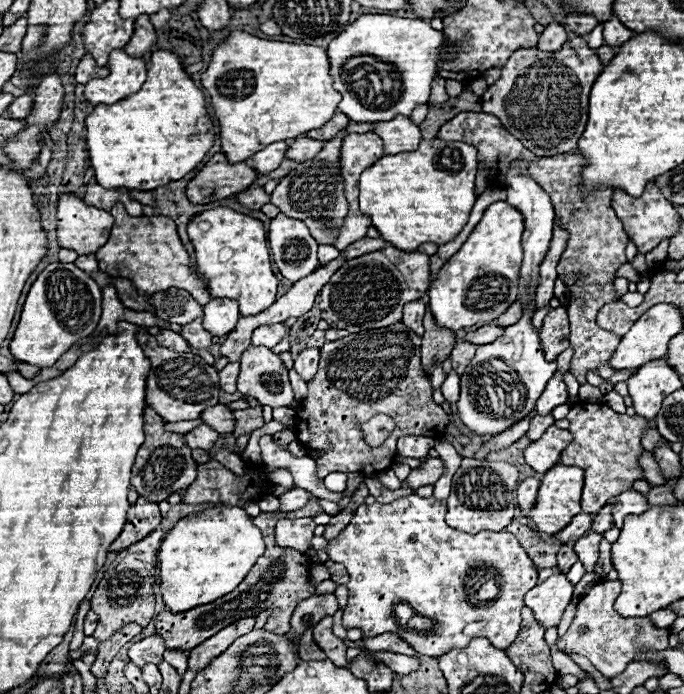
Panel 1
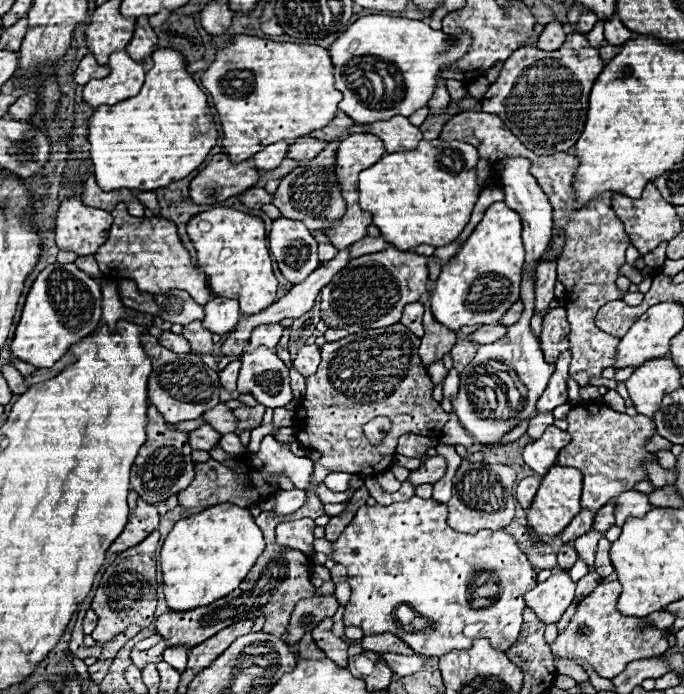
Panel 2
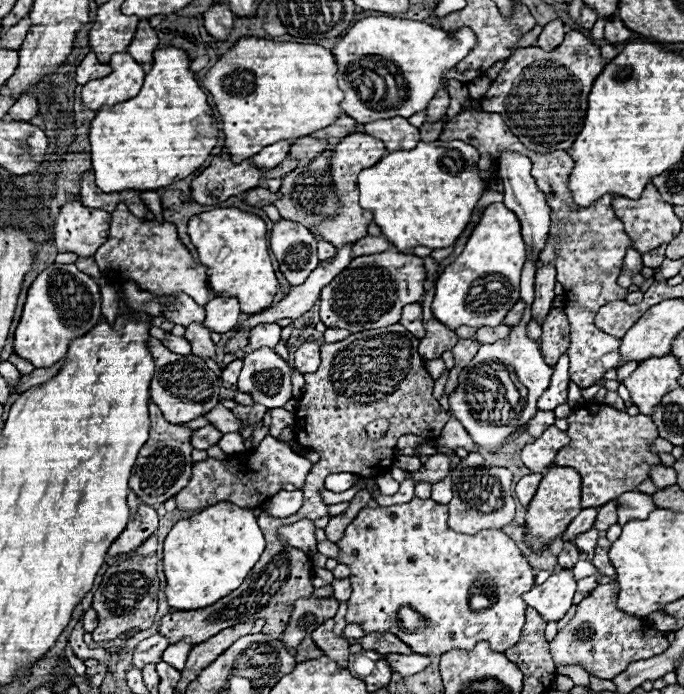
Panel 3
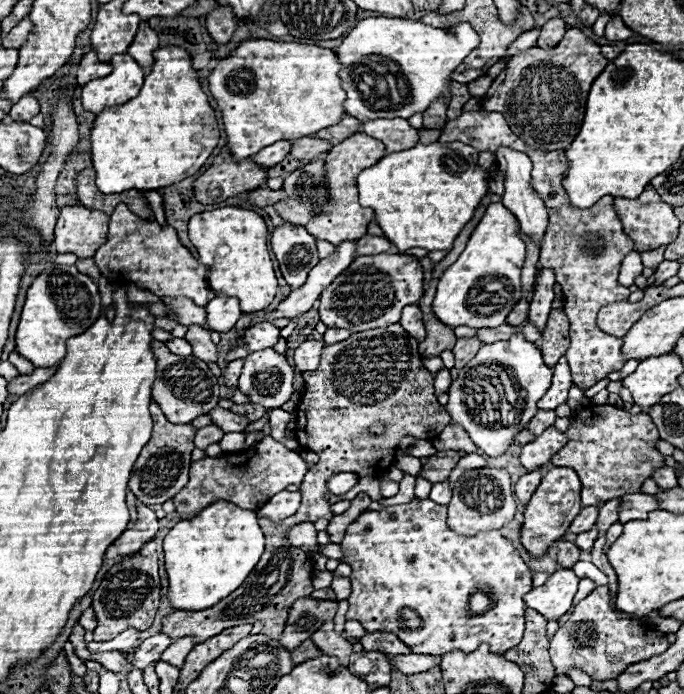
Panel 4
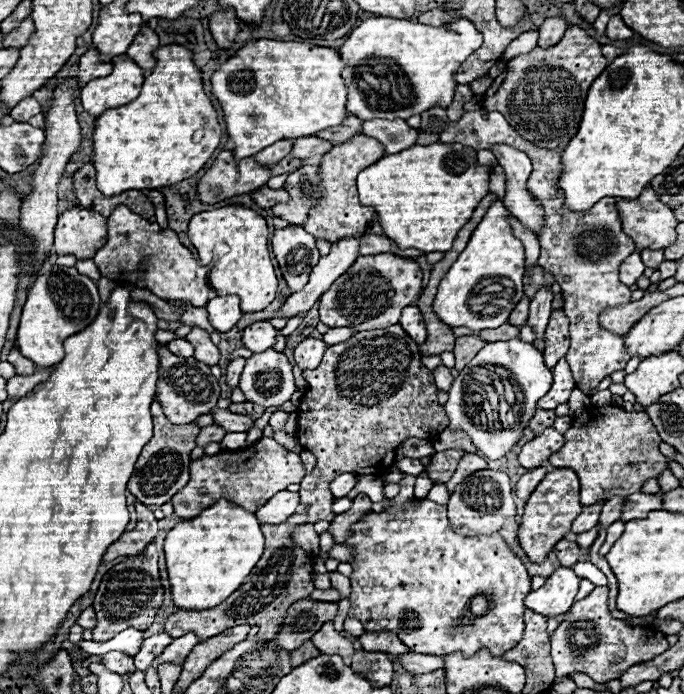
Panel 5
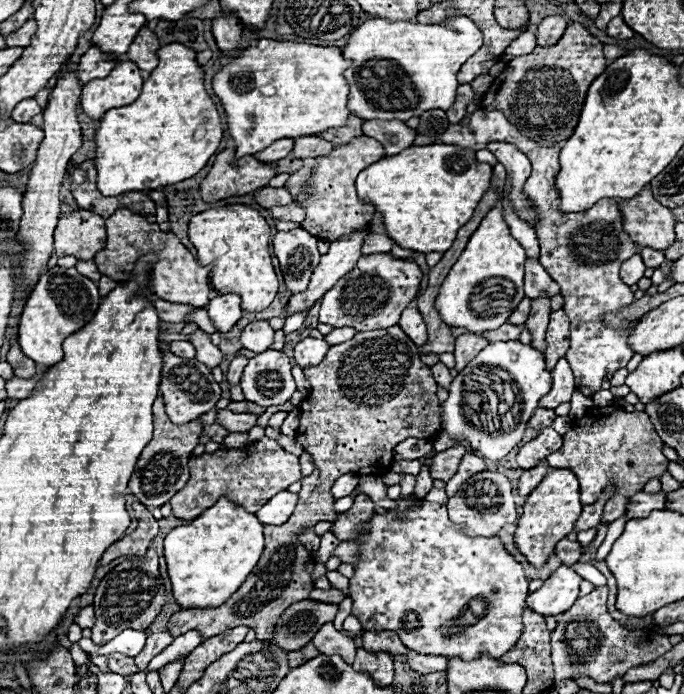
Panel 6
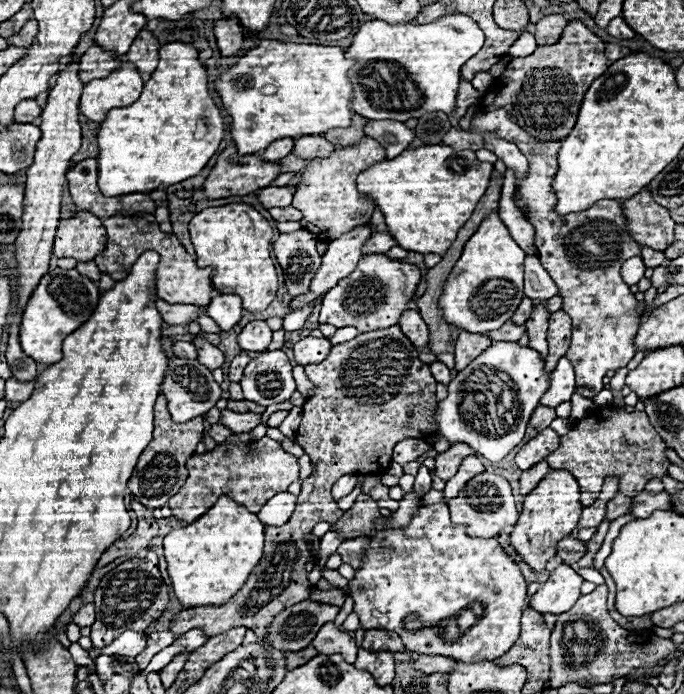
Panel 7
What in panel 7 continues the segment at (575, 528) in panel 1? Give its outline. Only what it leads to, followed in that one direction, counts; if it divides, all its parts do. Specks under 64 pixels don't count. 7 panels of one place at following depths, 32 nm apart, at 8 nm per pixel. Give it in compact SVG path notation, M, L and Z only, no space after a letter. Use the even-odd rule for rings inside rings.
M596 500L594 504L586 506L582 510L582 516L580 516L580 522L578 522L578 530L580 528L592 528L592 526L598 526L606 516L606 502L604 500Z

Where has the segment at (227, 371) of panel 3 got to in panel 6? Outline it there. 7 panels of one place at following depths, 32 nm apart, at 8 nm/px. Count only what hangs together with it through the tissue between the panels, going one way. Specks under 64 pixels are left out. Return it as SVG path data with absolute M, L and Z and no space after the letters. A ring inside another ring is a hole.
M236 356L236 358L230 362L228 374L226 374L226 378L228 378L230 384L238 384L238 382L240 382L240 376L242 376L246 362L248 362L246 356Z

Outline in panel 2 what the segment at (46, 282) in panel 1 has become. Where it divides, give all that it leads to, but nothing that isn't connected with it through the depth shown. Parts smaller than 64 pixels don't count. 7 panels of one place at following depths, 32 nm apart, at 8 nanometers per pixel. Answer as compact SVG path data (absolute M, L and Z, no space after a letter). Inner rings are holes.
M54 262L46 266L28 292L22 318L12 340L12 354L36 368L50 368L78 338L84 338L94 330L94 326L98 326L102 314L100 300L100 286L96 280L74 264Z

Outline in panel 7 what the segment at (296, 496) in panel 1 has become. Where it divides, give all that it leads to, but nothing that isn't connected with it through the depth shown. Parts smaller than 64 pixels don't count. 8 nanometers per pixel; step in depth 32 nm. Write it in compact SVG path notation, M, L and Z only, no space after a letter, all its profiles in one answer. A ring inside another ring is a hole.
M290 492L276 494L262 506L262 510L258 512L258 518L266 526L282 526L294 512L294 504L296 504L294 494Z

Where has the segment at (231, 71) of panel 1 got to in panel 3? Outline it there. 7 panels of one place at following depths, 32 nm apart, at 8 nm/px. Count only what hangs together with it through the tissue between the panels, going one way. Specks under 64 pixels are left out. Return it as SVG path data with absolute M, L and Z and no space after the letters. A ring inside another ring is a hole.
M240 38L236 42L234 48L230 48L226 54L222 54L218 58L218 62L210 68L210 72L204 76L204 86L208 88L208 92L212 94L216 108L220 112L222 124L224 124L224 134L226 134L226 152L232 156L234 162L242 162L250 156L254 156L258 150L262 150L264 146L270 146L270 142L278 142L278 140L294 140L294 138L302 138L302 136L310 136L312 132L318 132L330 124L334 124L338 120L338 116L342 114L342 100L344 100L344 92L338 88L338 64L334 60L334 54L328 48L322 48L318 44L296 44L296 42L274 42L274 40L264 40L264 38Z

